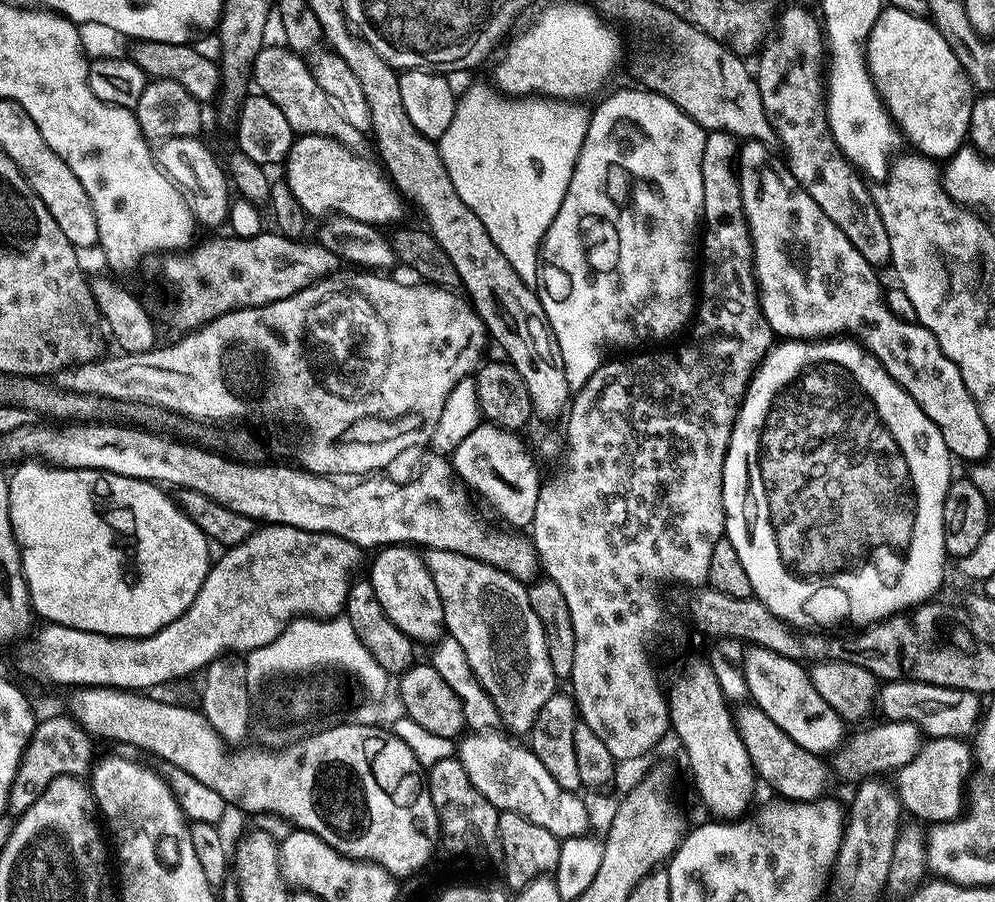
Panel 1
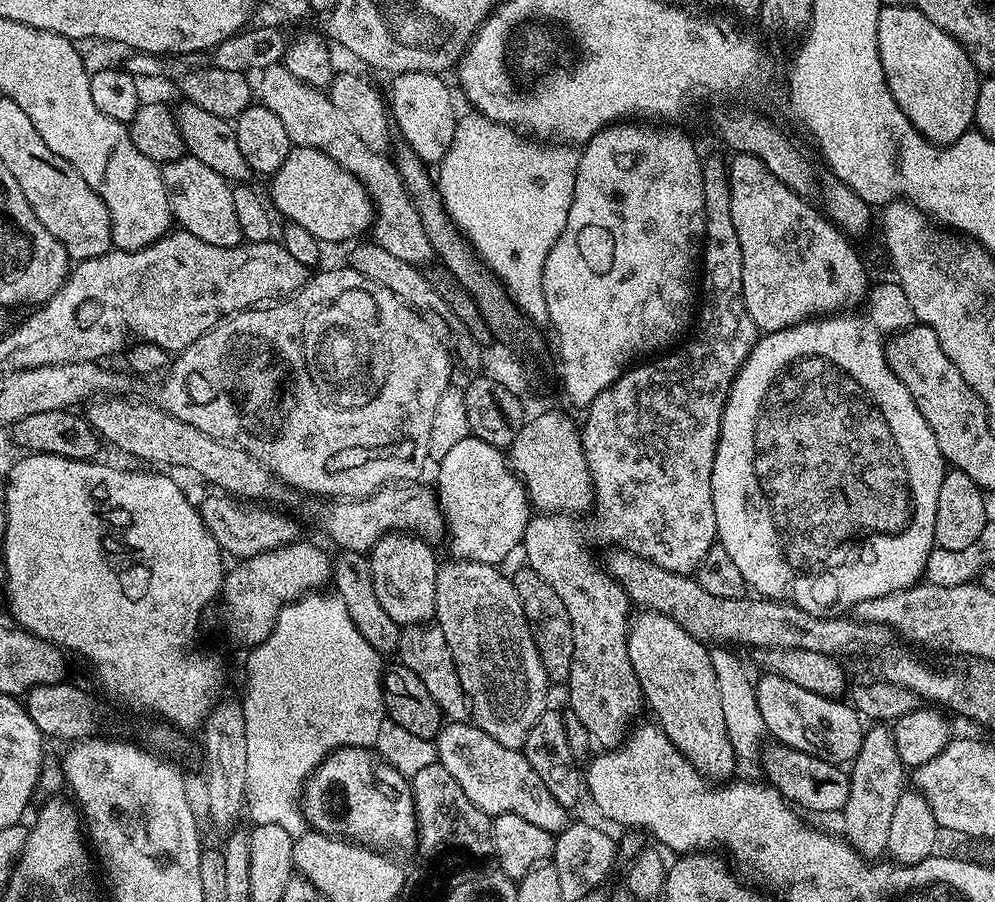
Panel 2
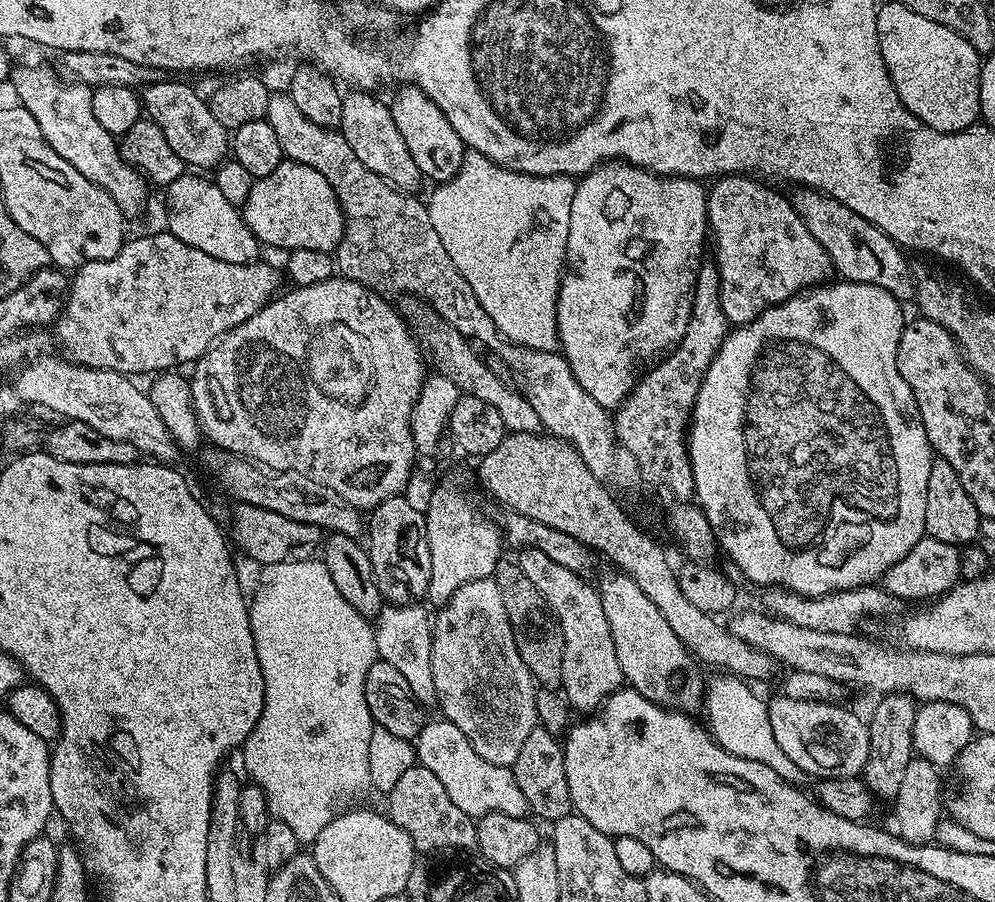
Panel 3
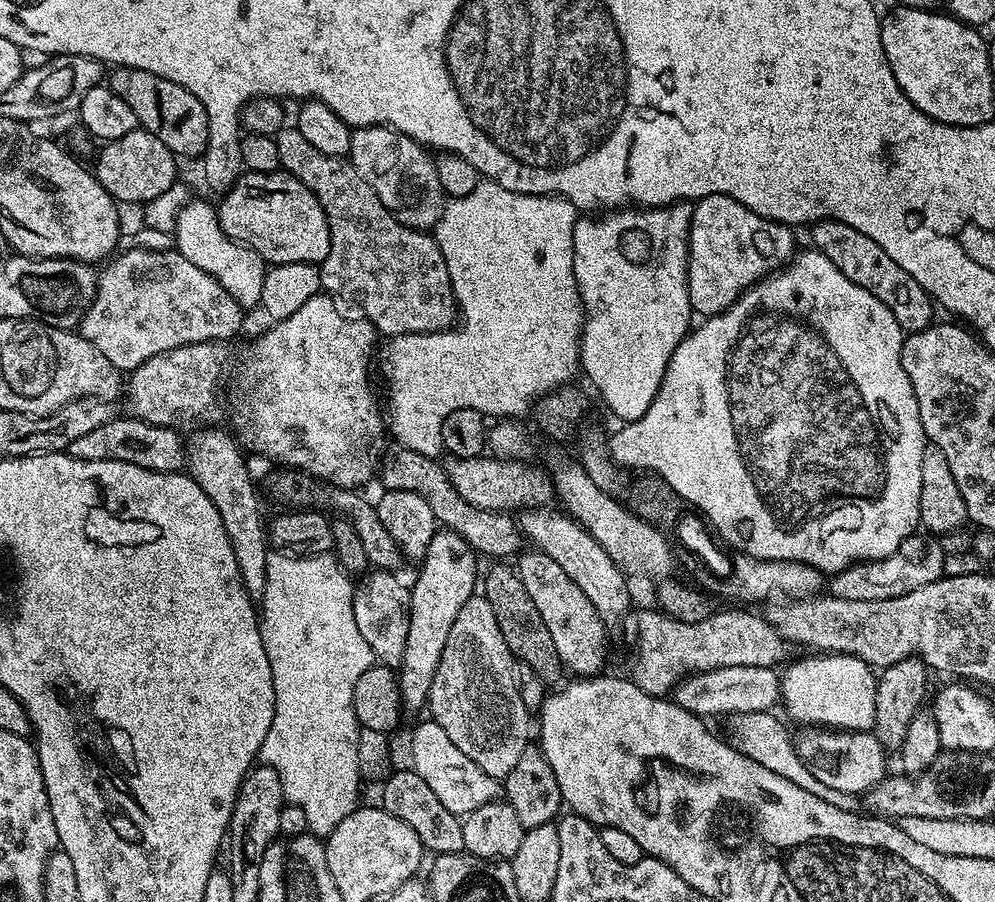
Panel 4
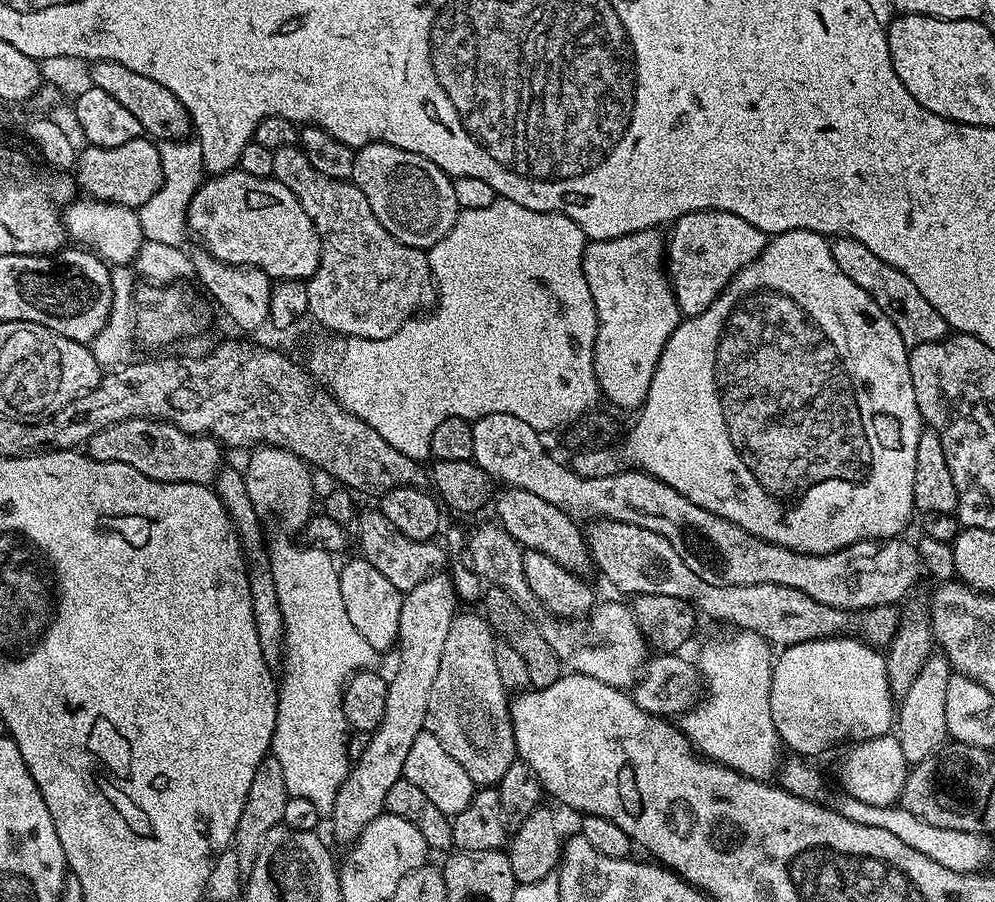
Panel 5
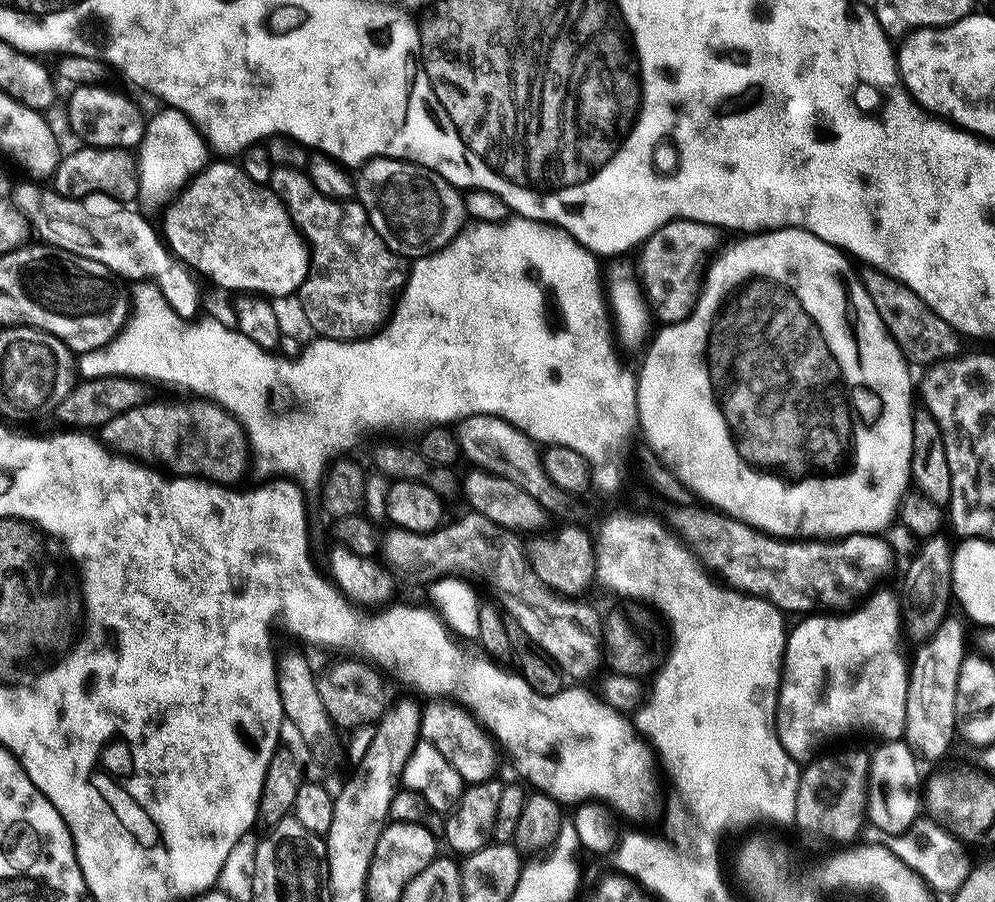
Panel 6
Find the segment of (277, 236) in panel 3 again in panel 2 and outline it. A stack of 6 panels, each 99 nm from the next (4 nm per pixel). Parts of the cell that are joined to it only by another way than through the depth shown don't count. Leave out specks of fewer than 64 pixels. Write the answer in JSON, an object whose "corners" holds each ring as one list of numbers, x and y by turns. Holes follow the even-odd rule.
{"corners":[[293,147,284,165,271,177,272,204,285,216,288,222,296,224,316,241,325,245,336,244,339,240,348,240,352,232,360,232,364,228,364,220,371,221,374,216,374,205,363,184,348,172,336,165,324,152,316,148]]}

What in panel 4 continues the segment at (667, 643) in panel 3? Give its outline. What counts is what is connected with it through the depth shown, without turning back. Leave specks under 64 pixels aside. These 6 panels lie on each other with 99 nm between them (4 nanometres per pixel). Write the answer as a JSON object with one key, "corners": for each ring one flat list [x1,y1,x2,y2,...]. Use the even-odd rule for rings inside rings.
{"corners":[[552,506,541,508,525,508,519,513,518,523,521,533,525,537,528,536,533,540,535,547,541,552,545,552,550,558,554,558,558,562,558,566,562,566,562,570,566,570,566,574,570,574,570,578,574,578,574,586,578,586,586,594,586,598,590,598,590,602,594,606,594,610,598,610,598,614,606,621,612,622,619,616,627,617,628,612,628,584,625,573,621,572,615,562,610,558,610,554,596,541,593,536,580,525,571,516,558,510,555,512]]}

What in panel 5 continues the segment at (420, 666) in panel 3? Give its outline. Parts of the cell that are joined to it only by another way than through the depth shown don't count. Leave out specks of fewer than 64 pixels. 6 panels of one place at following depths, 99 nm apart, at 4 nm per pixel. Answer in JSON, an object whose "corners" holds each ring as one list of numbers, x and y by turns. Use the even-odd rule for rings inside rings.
{"corners":[[363,558,350,561,339,569,339,573,342,600,346,602,346,612,355,629,377,652,384,652,391,645,393,647,398,640,397,632,405,595]]}

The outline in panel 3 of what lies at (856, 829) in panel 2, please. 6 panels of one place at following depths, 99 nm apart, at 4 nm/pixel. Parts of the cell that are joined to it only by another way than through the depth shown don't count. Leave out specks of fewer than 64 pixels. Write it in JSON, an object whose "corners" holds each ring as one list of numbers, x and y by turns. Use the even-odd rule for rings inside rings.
{"corners":[[889,692,881,695,872,712,872,717,867,717,868,725,868,753,864,762,862,779,864,785,871,790,873,797,880,796,887,802,895,801,898,786,902,786,902,777,906,774,906,766,914,758,912,747,912,730,914,718,918,707,905,692]]}

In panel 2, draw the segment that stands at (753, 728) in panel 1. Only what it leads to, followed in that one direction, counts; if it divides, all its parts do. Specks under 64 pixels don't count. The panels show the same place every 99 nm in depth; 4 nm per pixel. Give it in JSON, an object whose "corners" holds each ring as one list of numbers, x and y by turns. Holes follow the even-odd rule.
{"corners":[[779,742,771,746,772,752,763,753,764,772,768,775,765,777,767,783,775,786,784,795,785,800,795,805,797,809,805,808,808,812,843,813,848,798,849,777,849,773,843,767,805,752,796,752]]}

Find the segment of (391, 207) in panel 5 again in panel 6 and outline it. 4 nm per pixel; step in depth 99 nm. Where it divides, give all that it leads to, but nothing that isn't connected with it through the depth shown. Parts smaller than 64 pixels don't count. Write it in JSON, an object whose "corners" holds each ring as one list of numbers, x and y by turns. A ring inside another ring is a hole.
{"corners":[[374,156,359,165,354,176,354,196,366,210,370,226,388,243,390,251,401,258,419,258,437,252,466,224,461,189,452,187,440,173,409,160]]}

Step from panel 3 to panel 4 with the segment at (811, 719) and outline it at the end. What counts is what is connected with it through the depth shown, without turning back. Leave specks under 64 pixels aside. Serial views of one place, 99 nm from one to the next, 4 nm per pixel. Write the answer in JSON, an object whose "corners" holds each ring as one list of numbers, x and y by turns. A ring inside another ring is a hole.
{"corners":[[812,730,804,738,802,755,808,763,808,769,826,786,834,786,834,790,863,794,876,787,886,776,884,756,886,750,878,742,871,731,854,732,843,737,844,741,836,748,837,733,832,730]]}

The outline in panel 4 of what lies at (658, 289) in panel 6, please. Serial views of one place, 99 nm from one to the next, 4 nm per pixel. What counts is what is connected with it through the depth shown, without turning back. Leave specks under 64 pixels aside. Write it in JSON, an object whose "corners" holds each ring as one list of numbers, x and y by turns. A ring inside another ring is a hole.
{"corners":[[726,194,695,201,688,231,688,293,693,313,707,318,725,312,745,290,783,268,797,251,792,232,789,225,768,220]]}

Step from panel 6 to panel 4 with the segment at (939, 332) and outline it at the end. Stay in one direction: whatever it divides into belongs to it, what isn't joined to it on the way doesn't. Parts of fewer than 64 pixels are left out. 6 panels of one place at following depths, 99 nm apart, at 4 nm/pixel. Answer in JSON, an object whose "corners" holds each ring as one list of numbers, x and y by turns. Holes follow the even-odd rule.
{"corners":[[831,218,815,221,810,231,811,247,830,258,830,262,834,262,834,266,838,266,838,270,842,270,842,274,850,278,850,282,874,294,878,302,882,302,886,310,894,314,898,326,904,333,920,332,933,323,932,297,926,294,926,290,922,290,922,286,918,286,918,282,914,282,914,278,910,278,910,274,906,274,906,270,902,270,902,266,898,266,898,262,894,262,894,258,890,258,890,254,886,254,886,250,882,250,882,246,878,246,878,242,874,242,874,238,866,238,862,230,854,230,854,226,846,226,846,222]]}

